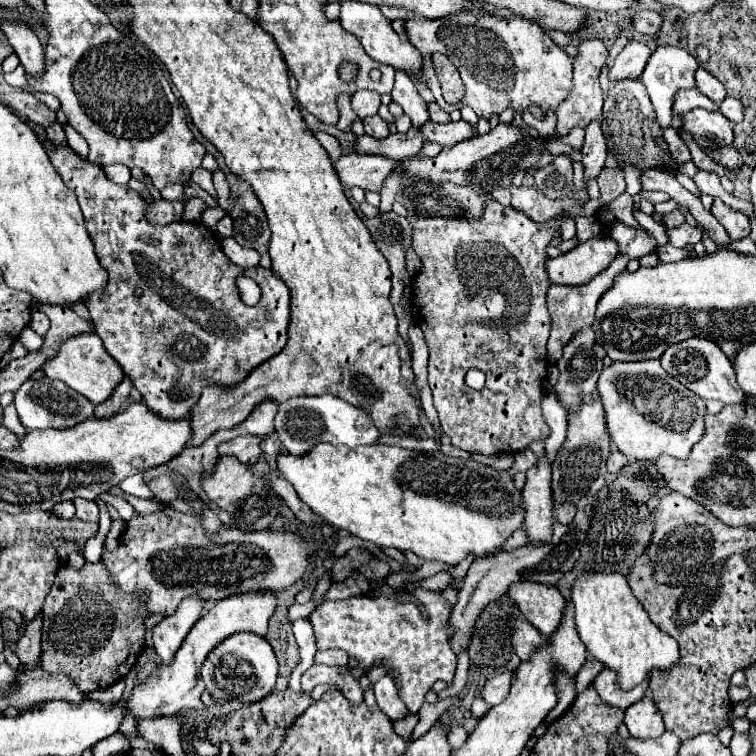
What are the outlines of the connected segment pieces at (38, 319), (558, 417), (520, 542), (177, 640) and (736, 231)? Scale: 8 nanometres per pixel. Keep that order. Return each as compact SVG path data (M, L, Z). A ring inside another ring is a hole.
M33 310L31 312L31 324L29 324L39 336L45 336L47 334L47 330L49 330L49 318L41 312L41 310Z
M547 390L543 394L541 400L541 410L543 410L543 420L547 422L547 426L551 428L549 438L545 440L545 448L549 452L549 460L553 462L557 448L563 444L565 434L567 434L567 414L563 410L563 406L559 404L559 400L555 398L555 394L551 390Z
M521 526L521 528L517 528L517 530L507 538L507 542L503 544L501 552L509 552L509 550L515 550L515 548L519 548L519 546L525 546L527 540L529 540L527 530Z
M185 598L175 614L165 616L155 628L153 628L153 644L161 658L161 662L171 662L173 654L179 650L181 642L189 634L189 628L197 622L201 614L203 602L197 602L197 598Z
M719 198L713 202L711 214L725 226L731 240L743 240L745 236L749 236L749 232L751 232L749 218L737 210L731 210L729 206L725 206Z

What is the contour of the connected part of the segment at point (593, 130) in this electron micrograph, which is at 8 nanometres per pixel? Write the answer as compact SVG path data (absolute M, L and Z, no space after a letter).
M593 120L587 128L585 128L585 144L581 148L583 154L583 166L585 166L585 182L593 176L599 176L603 164L605 164L605 156L607 156L607 142L605 142L605 134L601 130L601 120Z

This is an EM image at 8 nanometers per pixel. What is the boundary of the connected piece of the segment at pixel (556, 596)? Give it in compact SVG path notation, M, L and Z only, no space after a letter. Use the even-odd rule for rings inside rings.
M517 582L509 588L509 598L519 612L545 636L551 636L563 620L565 598L557 586L537 582Z

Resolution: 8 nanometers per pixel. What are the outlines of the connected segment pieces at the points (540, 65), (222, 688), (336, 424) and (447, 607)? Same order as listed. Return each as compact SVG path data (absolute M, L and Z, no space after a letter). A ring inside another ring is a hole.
M475 2L473 10L463 10L451 14L451 18L441 20L415 16L405 22L405 32L409 36L409 42L421 52L421 74L435 102L445 112L461 106L471 106L477 116L491 118L493 114L501 114L505 108L515 108L515 112L523 114L531 104L539 104L543 114L547 114L547 110L557 110L557 106L565 100L569 86L573 86L571 58L545 34L539 24L527 22L519 16L501 16L497 8L491 8L487 4ZM433 52L445 54L459 70L465 82L465 96L459 104L445 102L431 66Z
M233 634L217 650L209 654L205 666L201 668L201 678L207 686L207 692L219 700L237 700L241 704L253 704L263 700L277 680L277 658L271 644L257 634Z
M331 394L289 398L279 406L279 412L275 416L275 430L279 434L279 440L291 454L305 454L305 450L311 450L317 442L345 444L349 448L367 446L375 444L381 434L369 414L365 414L365 410L351 406L349 402Z
M407 582L403 586L403 590L411 596L415 596L423 608L427 610L427 616L423 616L419 612L419 608L413 602L403 602L397 598L387 598L387 596L373 596L373 594L361 594L361 596L353 596L347 600L339 600L339 602L323 602L321 606L315 608L315 612L311 614L311 626L315 632L315 642L317 642L317 650L329 650L329 648L341 648L347 652L349 658L357 660L357 668L375 668L375 666L383 666L387 668L387 672L391 674L391 678L399 684L399 696L405 702L405 706L409 708L409 712L417 714L419 708L425 704L425 694L431 690L431 686L437 680L445 680L445 682L453 682L455 670L457 670L457 656L449 644L451 634L455 630L451 630L449 624L449 616L451 616L451 604L443 598L441 590L425 590L421 588L419 582Z

